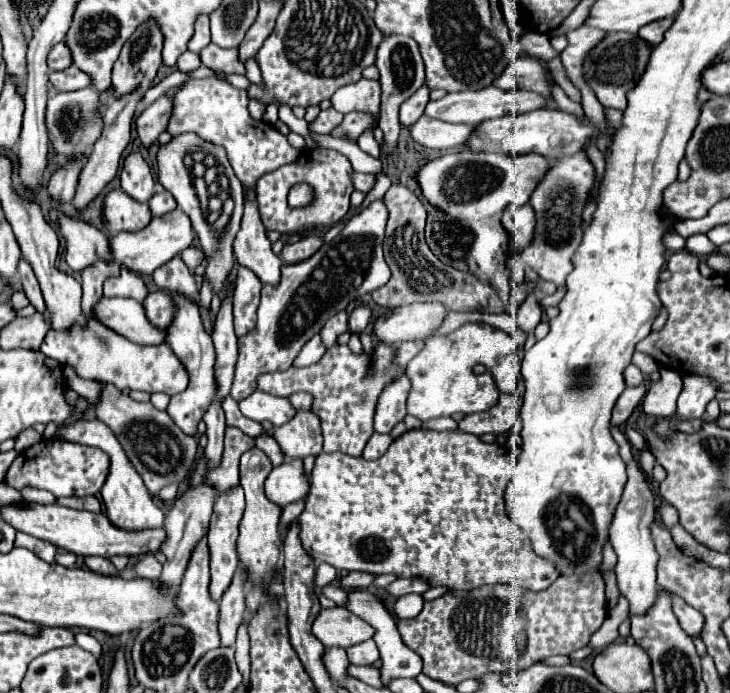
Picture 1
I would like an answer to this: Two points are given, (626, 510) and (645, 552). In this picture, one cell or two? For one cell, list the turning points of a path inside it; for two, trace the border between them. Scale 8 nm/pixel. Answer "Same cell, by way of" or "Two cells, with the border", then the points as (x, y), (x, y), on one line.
Same cell, by way of (634, 533)

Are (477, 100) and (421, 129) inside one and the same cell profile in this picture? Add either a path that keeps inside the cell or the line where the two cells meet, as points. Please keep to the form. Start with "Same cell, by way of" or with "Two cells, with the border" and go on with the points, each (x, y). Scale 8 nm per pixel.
Two cells, with the border (424, 114), (436, 120), (446, 121), (447, 123), (464, 123), (465, 125), (474, 126)

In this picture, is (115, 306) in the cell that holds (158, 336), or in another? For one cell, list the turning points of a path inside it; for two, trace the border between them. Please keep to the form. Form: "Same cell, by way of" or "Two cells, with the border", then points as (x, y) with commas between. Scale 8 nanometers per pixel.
Same cell, by way of (137, 325)

